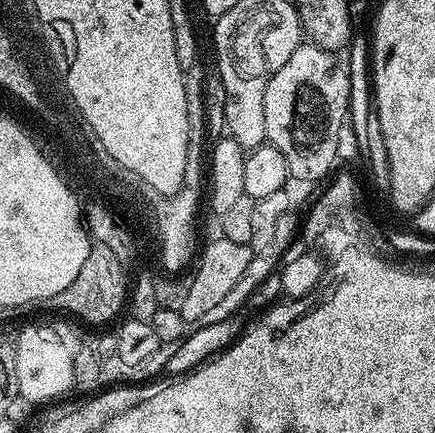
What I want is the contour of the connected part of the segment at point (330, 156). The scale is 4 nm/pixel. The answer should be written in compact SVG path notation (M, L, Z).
M303 42L295 54L291 54L291 58L279 66L271 82L267 82L267 94L263 98L263 115L267 118L265 139L277 147L279 154L283 154L289 175L294 181L321 180L334 171L337 147L341 144L341 127L346 127L349 115L349 72L337 58L326 48L320 48L312 42Z

